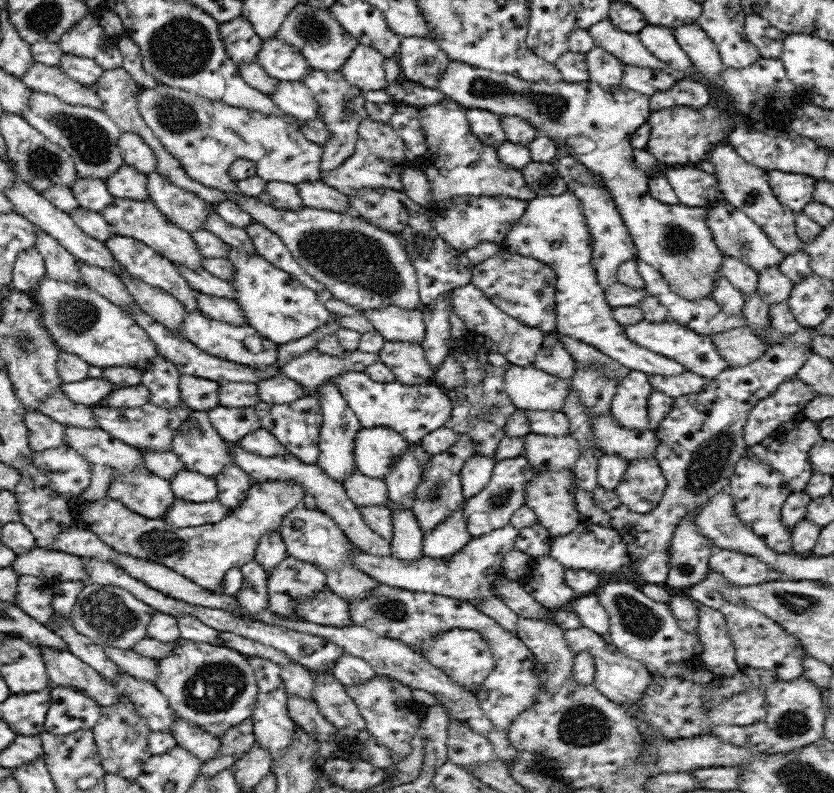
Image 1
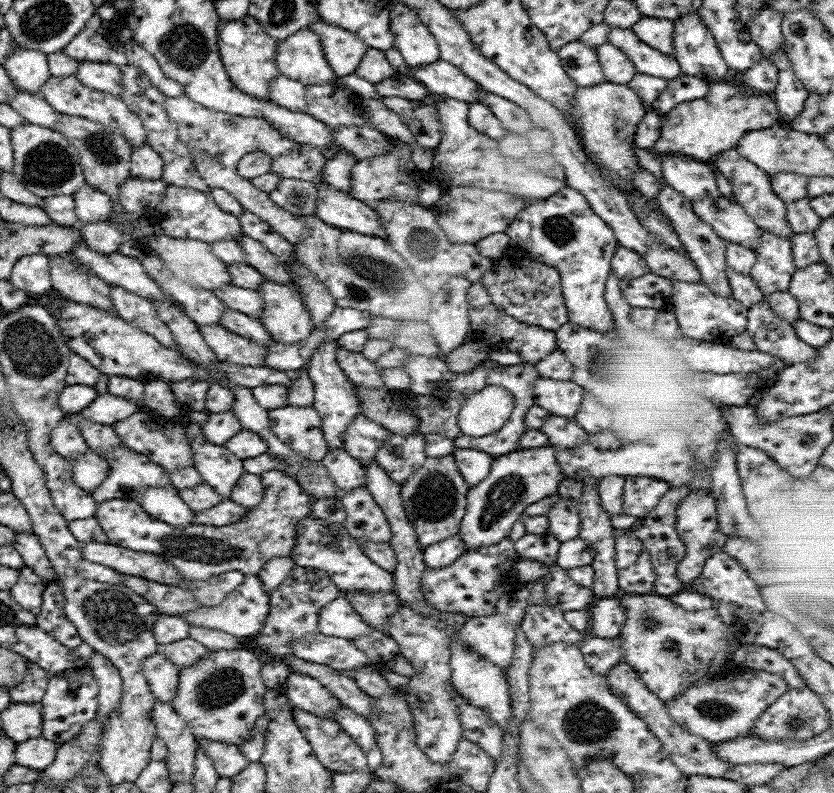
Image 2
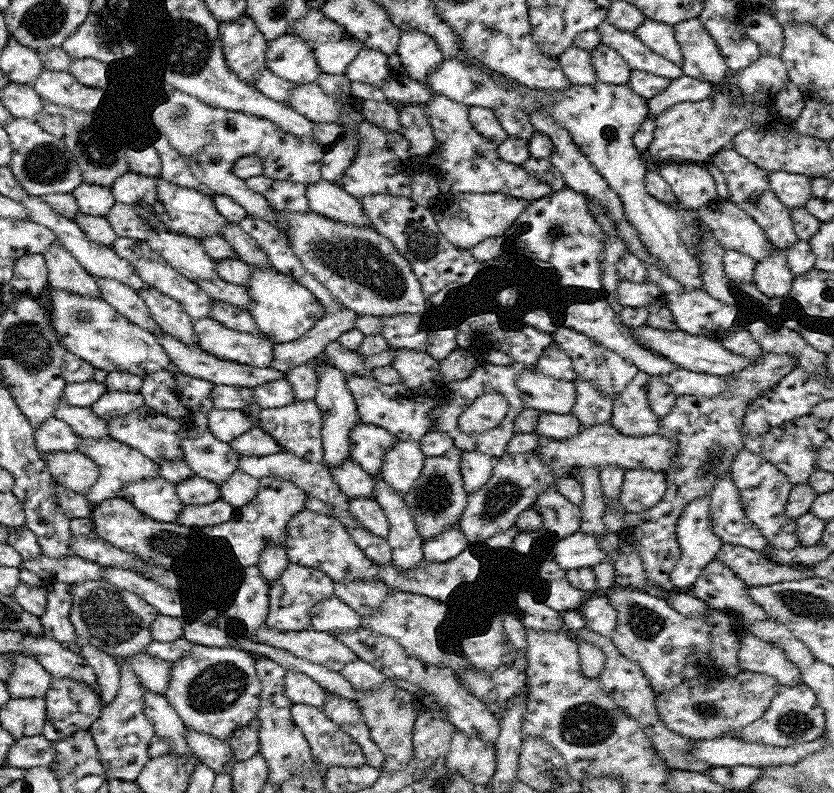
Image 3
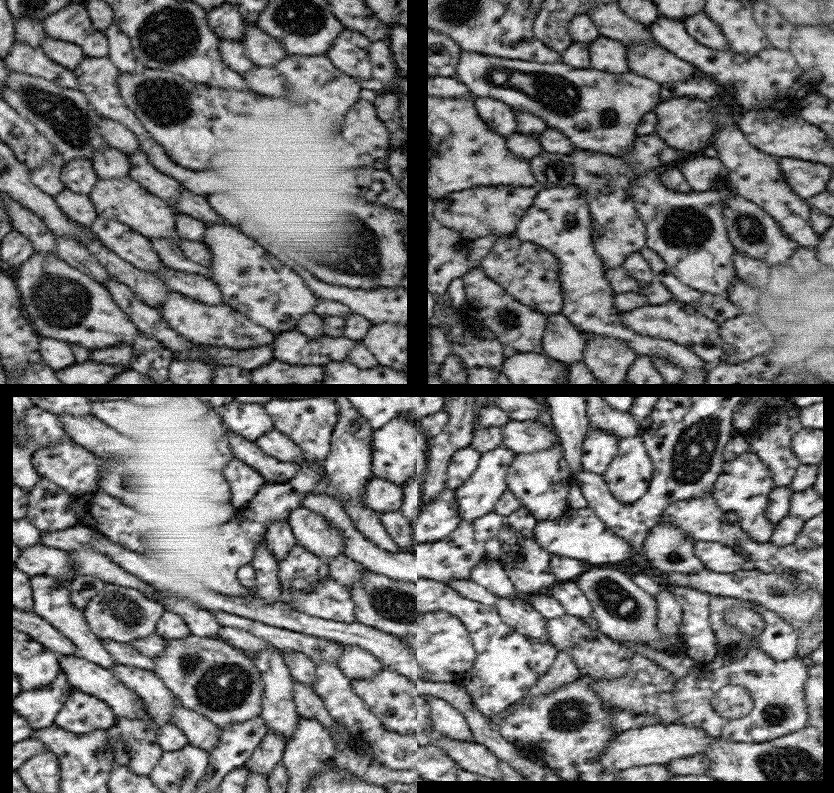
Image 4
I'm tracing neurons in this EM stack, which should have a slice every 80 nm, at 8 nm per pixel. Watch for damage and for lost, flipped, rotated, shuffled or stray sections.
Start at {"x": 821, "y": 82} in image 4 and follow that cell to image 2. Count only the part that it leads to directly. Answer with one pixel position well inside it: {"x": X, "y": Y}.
{"x": 818, "y": 60}

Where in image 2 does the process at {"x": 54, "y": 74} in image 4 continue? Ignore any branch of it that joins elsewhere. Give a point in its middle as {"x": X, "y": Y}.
{"x": 67, "y": 94}

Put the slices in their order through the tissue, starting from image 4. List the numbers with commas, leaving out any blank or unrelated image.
4, 1, 3, 2

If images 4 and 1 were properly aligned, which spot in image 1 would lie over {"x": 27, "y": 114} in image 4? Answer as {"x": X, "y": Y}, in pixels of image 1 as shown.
{"x": 37, "y": 127}

